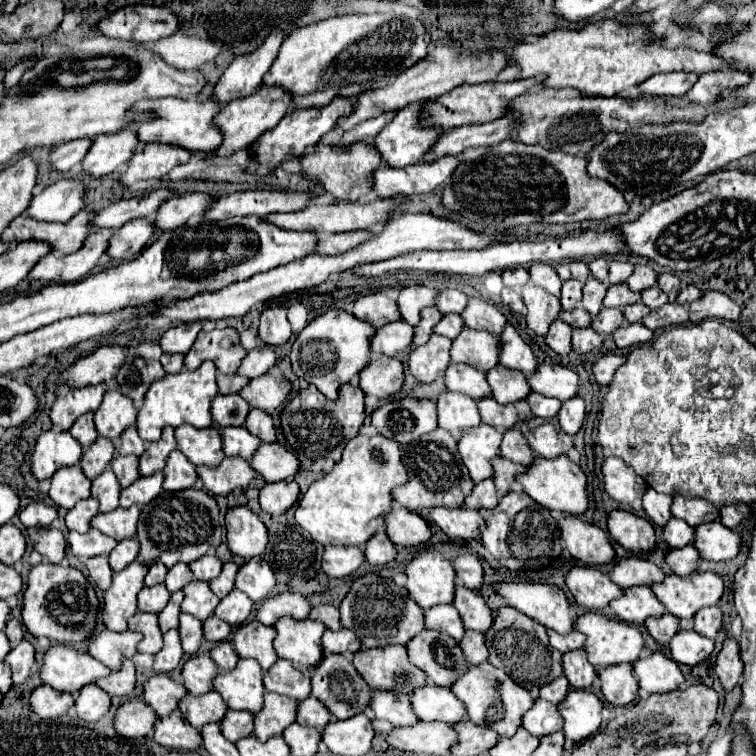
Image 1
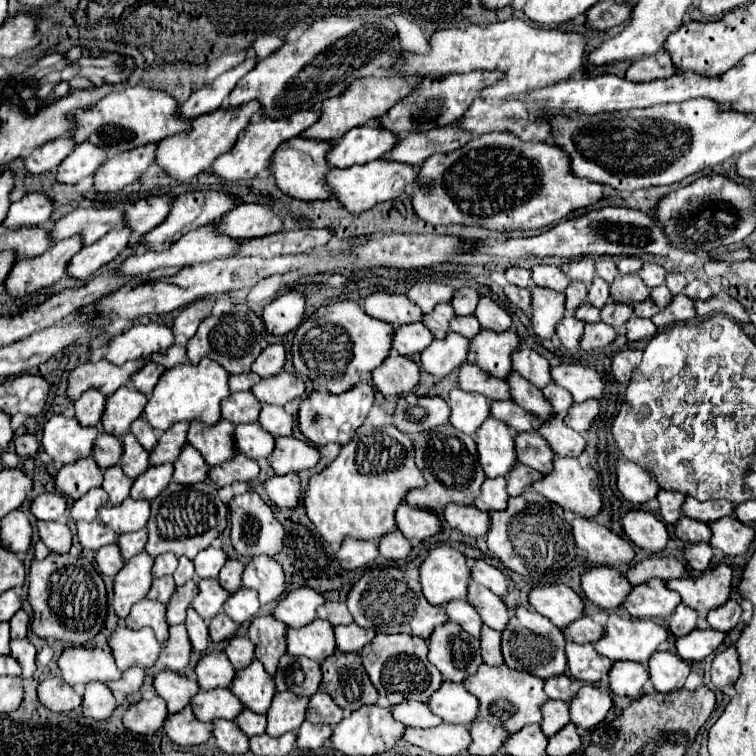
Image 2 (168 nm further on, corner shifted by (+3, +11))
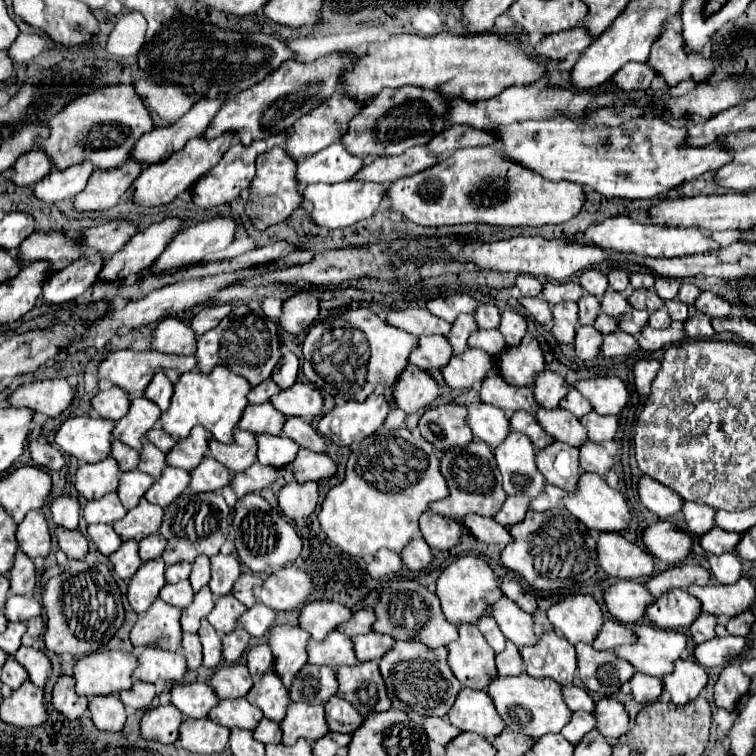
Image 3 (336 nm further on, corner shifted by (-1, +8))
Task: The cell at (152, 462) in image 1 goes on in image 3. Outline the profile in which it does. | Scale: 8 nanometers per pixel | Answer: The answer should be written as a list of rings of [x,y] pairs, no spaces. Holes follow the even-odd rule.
[[[195,427],[189,439],[179,441],[177,447],[173,447],[173,451],[167,453],[167,465],[187,471],[195,469],[201,463],[201,459],[207,455],[209,441],[211,441],[211,433],[205,431],[203,427]]]

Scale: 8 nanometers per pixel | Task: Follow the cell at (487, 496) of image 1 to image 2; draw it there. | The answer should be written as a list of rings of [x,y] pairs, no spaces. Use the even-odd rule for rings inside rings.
[[[487,478],[481,484],[481,492],[475,498],[475,506],[479,510],[491,512],[491,510],[503,510],[507,504],[507,492],[505,492],[505,478]]]

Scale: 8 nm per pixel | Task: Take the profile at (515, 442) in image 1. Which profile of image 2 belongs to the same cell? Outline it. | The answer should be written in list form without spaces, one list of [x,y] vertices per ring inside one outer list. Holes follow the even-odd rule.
[[[519,432],[515,434],[515,452],[517,452],[517,460],[533,470],[539,472],[549,472],[551,462],[553,462],[553,450],[549,448],[549,444],[545,444],[545,440],[541,440],[541,436],[537,436],[537,432]]]

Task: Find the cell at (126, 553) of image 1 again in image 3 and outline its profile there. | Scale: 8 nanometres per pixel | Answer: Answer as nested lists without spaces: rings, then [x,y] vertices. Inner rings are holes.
[[[159,533],[149,535],[145,539],[139,541],[139,551],[141,551],[141,559],[143,561],[151,561],[151,559],[161,559],[163,551],[167,549],[167,539]]]

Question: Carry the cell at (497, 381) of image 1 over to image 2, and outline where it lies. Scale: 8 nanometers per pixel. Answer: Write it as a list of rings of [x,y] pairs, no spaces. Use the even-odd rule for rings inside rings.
[[[511,370],[509,376],[505,378],[505,382],[509,384],[513,402],[517,402],[519,406],[523,406],[529,412],[537,412],[537,416],[541,416],[541,420],[547,420],[553,414],[549,402],[541,394],[541,390],[535,388],[527,378],[523,378]]]

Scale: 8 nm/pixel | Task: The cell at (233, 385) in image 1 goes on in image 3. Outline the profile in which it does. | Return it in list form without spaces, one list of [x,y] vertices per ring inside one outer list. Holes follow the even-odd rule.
[[[267,379],[265,383],[253,387],[253,391],[249,393],[249,403],[267,403],[277,393],[281,393],[281,387],[277,387],[273,379]]]

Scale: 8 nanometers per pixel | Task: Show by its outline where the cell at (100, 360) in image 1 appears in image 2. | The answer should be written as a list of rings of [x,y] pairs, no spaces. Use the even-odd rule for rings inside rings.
[[[149,322],[137,324],[127,332],[111,338],[105,342],[105,360],[111,364],[121,366],[127,360],[147,358],[155,352],[163,352],[173,344],[173,334],[167,326]]]

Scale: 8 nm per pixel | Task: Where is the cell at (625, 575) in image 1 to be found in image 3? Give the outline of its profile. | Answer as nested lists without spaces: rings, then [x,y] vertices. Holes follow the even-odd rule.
[[[683,563],[683,565],[677,565],[673,569],[667,569],[659,575],[653,575],[647,581],[647,589],[655,597],[661,597],[665,591],[671,591],[675,587],[687,589],[689,585],[707,585],[709,579],[711,579],[711,575],[705,567],[695,565],[695,563]]]

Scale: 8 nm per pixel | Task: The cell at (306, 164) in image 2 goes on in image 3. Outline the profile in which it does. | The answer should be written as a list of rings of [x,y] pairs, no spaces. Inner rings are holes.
[[[281,147],[267,149],[257,157],[257,173],[251,181],[251,191],[245,203],[245,213],[257,231],[265,231],[267,227],[285,221],[291,215],[291,211],[301,205],[301,193],[297,189],[295,173],[297,163],[293,163],[293,159],[289,159]]]

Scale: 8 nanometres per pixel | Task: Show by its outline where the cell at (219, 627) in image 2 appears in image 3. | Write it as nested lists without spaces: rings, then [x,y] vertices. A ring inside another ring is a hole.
[[[237,627],[237,631],[233,631],[233,635],[225,635],[223,637],[223,657],[225,657],[225,661],[229,661],[229,663],[239,661],[241,655],[245,653],[245,649],[247,649],[249,639],[251,637],[241,627]]]

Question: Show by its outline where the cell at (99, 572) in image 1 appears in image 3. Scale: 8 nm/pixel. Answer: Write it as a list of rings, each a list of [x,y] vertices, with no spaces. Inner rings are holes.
[[[125,541],[113,555],[109,555],[109,559],[113,563],[115,573],[125,581],[129,581],[137,573],[137,569],[143,565],[143,561],[139,557],[137,541]]]

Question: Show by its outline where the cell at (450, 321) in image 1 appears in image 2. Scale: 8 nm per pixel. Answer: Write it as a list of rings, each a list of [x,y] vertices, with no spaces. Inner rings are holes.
[[[455,316],[451,322],[449,322],[449,328],[453,332],[459,332],[463,334],[465,338],[473,338],[473,334],[477,334],[481,330],[481,324],[477,322],[475,316]]]

